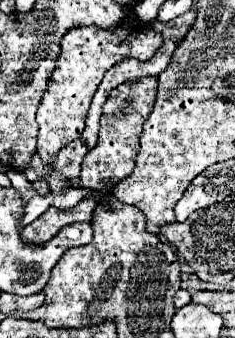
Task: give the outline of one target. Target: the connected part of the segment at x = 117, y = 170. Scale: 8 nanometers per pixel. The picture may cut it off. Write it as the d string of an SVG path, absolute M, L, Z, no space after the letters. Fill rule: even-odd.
M142 77L136 81L126 81L120 83L118 87L114 87L104 103L104 111L102 111L102 119L100 119L100 137L94 149L90 149L84 155L82 161L82 173L80 173L80 185L86 189L94 189L94 191L112 191L114 185L122 179L128 177L134 169L134 157L138 153L138 139L142 133L142 125L148 119L152 107L154 107L154 99L156 99L156 77Z

